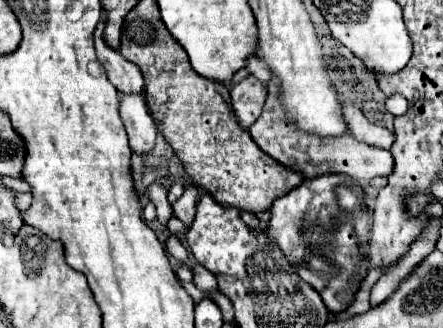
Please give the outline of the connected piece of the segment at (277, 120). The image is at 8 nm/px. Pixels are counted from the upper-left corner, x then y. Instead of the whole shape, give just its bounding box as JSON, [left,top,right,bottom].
[252,78,394,184]

